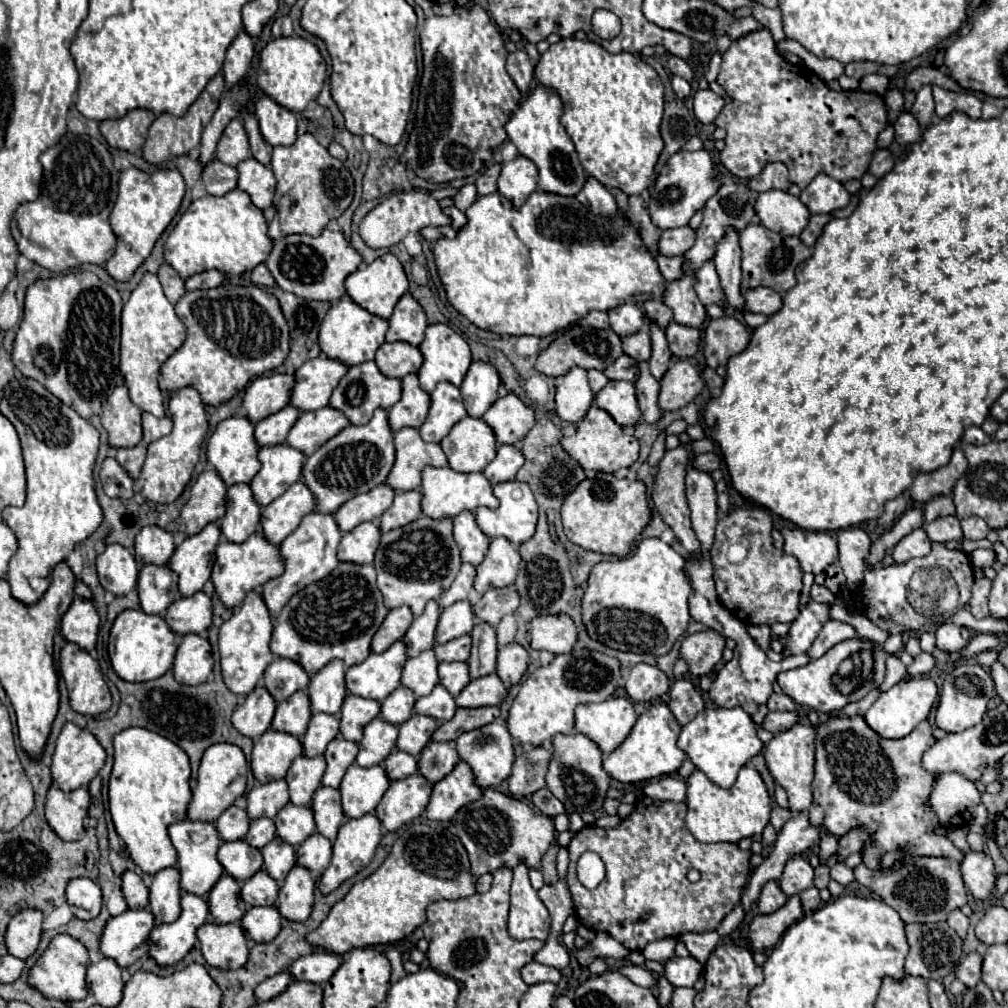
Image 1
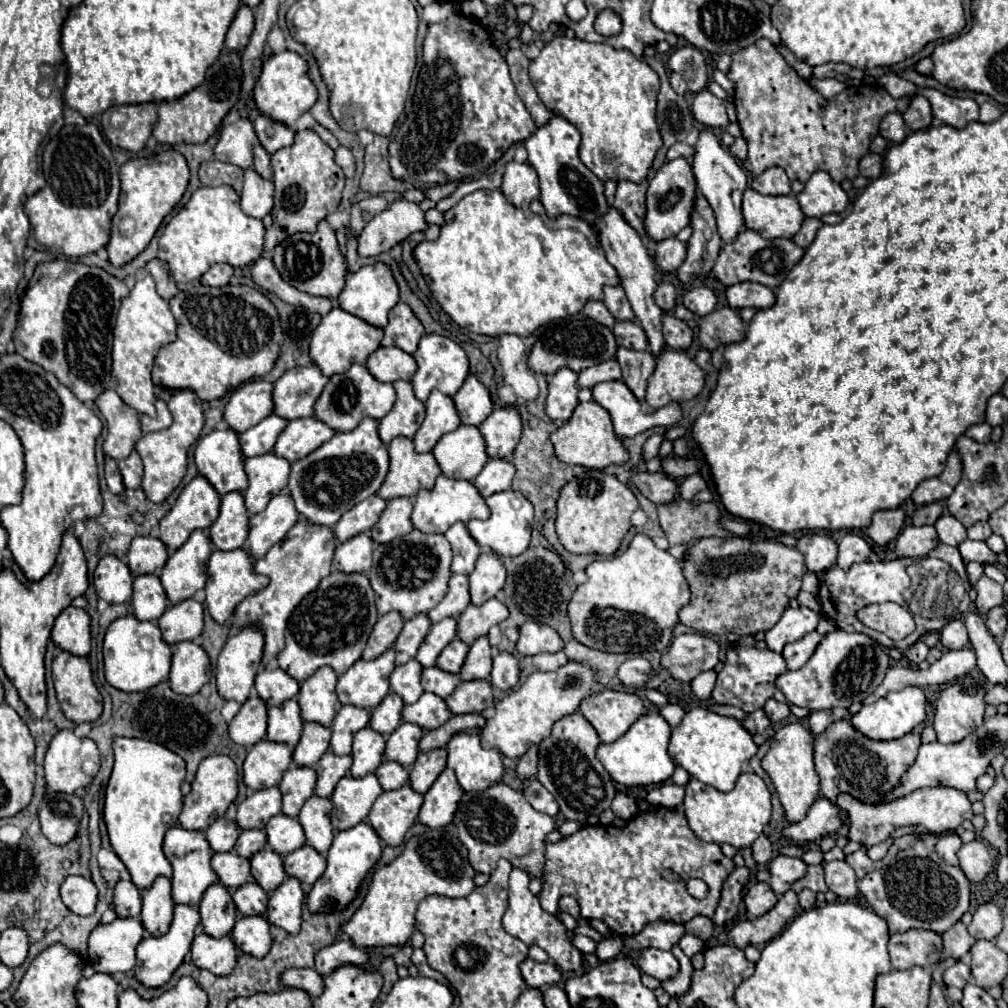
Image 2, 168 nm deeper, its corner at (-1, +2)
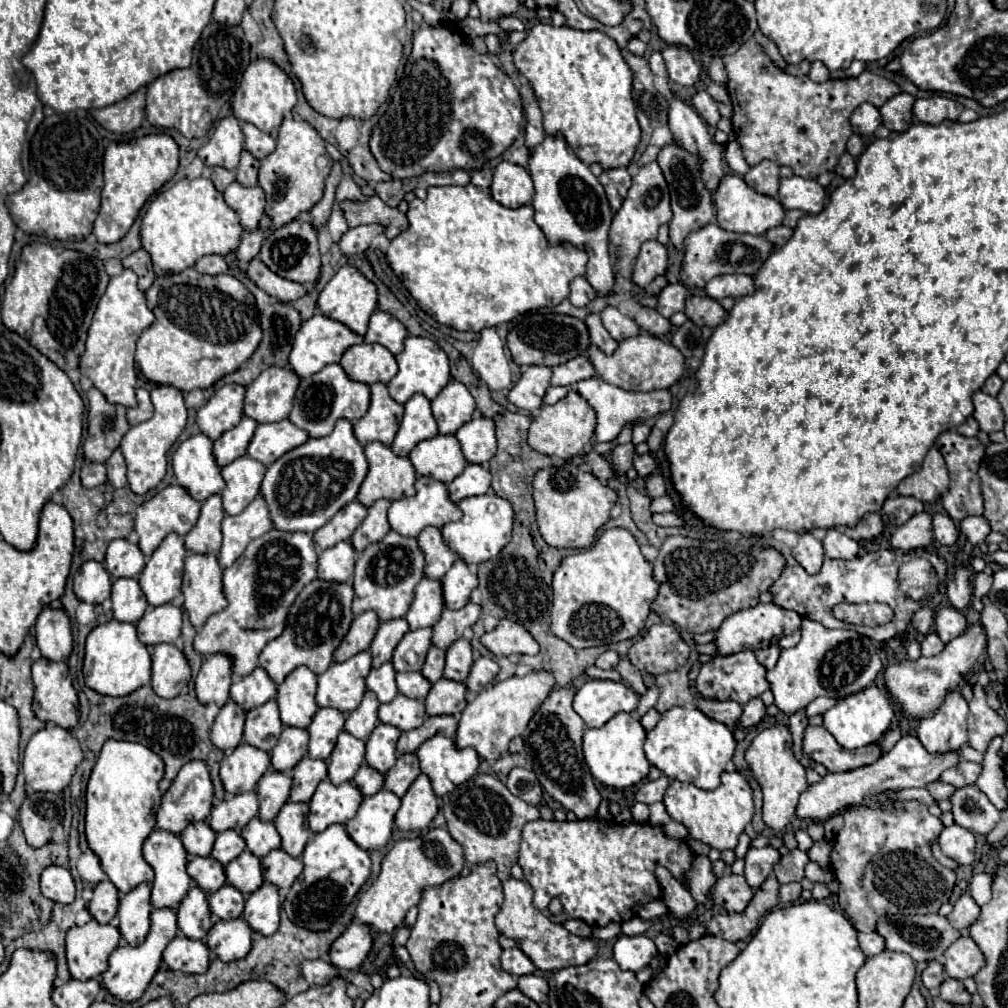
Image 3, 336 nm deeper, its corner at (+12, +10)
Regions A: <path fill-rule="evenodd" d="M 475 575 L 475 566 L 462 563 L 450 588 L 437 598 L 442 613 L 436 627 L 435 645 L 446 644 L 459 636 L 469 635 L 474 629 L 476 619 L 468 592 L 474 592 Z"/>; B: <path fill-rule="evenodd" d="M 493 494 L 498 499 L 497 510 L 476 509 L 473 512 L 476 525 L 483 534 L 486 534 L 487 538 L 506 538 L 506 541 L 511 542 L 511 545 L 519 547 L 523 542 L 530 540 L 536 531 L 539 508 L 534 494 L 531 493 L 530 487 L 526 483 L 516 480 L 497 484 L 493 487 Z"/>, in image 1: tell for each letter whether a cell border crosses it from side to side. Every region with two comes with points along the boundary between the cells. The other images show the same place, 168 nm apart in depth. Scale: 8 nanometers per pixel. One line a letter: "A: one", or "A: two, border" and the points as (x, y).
A: two, border (469, 600), (455, 601), (442, 609)
B: one

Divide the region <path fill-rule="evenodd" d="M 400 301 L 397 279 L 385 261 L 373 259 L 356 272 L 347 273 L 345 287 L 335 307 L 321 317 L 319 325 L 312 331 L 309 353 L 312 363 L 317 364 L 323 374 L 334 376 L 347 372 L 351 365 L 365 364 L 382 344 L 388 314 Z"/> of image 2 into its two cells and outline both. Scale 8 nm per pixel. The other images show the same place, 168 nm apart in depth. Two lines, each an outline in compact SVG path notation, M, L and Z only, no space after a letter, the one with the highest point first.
M381 258L373 259L366 266L356 272L347 273L345 287L338 297L336 304L354 316L359 316L365 322L378 327L386 328L388 314L400 301L400 291L397 279L385 261Z
M335 304L328 314L321 317L319 325L312 331L309 353L312 363L317 364L321 372L330 377L347 372L353 364L364 365L369 355L382 345L383 338L384 328L375 327Z

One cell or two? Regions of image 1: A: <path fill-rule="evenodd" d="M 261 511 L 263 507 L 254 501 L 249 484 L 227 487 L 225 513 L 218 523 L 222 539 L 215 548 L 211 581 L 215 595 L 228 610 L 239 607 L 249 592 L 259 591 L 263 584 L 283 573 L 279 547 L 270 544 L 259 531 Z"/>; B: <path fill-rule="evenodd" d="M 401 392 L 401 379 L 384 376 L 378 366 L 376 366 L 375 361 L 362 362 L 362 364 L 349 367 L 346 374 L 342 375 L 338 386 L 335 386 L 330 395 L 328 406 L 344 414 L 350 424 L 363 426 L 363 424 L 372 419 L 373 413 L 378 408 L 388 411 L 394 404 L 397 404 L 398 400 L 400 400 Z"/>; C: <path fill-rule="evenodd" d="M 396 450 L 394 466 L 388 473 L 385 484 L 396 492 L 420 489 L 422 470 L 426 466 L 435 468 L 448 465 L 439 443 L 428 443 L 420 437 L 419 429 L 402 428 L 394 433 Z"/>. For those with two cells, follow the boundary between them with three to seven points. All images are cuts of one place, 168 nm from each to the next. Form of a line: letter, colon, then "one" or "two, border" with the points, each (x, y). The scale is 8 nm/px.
A: two, border (258, 531), (238, 543), (224, 537), (222, 538)
B: one
C: one

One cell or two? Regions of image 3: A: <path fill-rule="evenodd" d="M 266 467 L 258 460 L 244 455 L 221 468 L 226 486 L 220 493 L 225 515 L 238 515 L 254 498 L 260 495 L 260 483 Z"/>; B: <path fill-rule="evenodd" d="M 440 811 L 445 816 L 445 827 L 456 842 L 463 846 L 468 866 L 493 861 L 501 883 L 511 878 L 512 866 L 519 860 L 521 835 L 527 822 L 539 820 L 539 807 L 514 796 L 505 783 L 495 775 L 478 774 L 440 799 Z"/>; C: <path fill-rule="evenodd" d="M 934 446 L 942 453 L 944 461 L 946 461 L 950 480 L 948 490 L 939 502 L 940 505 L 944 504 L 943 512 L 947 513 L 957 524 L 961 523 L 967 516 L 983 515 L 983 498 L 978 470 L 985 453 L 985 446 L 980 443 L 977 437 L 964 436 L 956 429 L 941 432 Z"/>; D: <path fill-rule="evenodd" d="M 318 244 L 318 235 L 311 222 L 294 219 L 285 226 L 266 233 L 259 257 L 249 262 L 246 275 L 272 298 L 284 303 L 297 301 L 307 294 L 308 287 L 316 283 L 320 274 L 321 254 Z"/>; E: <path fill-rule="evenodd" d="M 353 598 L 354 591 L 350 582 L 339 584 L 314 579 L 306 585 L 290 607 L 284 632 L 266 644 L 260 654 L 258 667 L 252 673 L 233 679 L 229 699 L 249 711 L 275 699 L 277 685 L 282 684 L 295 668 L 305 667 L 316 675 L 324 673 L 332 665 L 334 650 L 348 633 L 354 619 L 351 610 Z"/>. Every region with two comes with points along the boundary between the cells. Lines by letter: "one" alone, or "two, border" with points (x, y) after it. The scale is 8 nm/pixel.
A: one
B: one
C: one
D: two, border (259, 256), (280, 276), (308, 286)
E: two, border (258, 667), (267, 675), (276, 685)

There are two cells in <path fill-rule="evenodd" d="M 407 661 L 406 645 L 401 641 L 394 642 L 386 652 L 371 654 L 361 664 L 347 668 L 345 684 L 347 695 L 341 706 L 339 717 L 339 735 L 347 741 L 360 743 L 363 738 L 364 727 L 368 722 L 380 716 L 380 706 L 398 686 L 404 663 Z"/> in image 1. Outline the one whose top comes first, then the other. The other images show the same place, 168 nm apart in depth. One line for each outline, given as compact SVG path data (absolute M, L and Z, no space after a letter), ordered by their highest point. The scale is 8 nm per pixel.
M401 641L394 642L382 654L371 652L361 664L347 668L345 672L347 693L383 702L401 685L399 677L406 661L406 645Z
M347 693L338 715L339 735L347 741L360 743L366 724L380 716L380 706L378 701Z

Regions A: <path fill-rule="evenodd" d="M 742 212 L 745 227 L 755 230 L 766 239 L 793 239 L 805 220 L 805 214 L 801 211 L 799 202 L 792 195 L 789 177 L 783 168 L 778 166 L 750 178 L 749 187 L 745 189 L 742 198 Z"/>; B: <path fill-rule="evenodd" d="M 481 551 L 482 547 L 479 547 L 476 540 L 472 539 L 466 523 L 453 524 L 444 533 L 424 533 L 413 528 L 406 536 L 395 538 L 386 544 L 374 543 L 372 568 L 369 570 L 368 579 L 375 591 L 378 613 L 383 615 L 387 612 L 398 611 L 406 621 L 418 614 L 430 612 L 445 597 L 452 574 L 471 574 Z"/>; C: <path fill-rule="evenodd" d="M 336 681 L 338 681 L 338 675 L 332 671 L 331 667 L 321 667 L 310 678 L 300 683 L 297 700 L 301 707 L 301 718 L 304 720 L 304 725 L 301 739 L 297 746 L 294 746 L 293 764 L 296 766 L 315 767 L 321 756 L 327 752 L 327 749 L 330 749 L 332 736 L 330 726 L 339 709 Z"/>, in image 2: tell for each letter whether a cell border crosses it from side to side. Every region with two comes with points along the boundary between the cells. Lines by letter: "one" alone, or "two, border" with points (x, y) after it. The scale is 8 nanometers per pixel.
A: two, border (749, 187), (764, 194), (791, 195)
B: two, border (444, 533), (444, 537), (451, 546), (450, 571), (452, 573)
C: two, border (304, 723), (306, 721), (315, 721), (329, 727)

